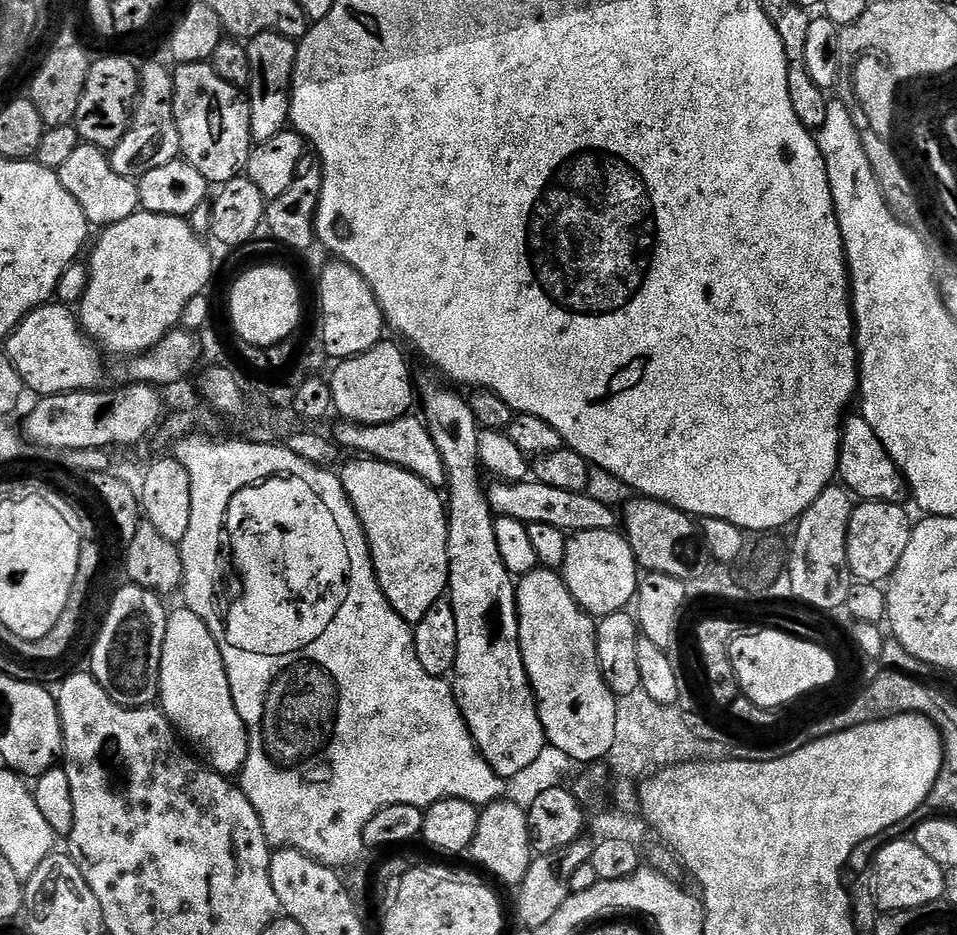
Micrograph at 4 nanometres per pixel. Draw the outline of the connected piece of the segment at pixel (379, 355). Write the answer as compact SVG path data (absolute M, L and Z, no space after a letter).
M385 338L370 350L335 365L330 383L332 407L337 417L340 415L354 424L381 424L394 422L413 411L414 376L412 380L408 360L404 357L405 349L399 343L391 344L390 340Z

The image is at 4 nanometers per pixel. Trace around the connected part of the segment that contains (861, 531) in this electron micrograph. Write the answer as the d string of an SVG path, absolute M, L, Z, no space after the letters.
M860 502L852 509L852 517L848 523L848 533L846 534L846 546L844 558L846 568L849 573L856 575L855 579L862 584L883 585L888 577L898 566L898 558L902 558L902 550L906 550L906 542L910 538L913 525L908 524L908 516L903 512L900 504L883 504L882 502Z

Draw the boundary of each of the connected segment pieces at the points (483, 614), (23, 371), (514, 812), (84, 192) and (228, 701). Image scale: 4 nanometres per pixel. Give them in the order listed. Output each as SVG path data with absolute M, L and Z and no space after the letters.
M435 375L419 377L418 388L424 391L424 412L422 411L422 419L430 438L434 438L434 446L438 446L438 450L442 454L442 462L446 470L446 507L448 509L448 591L447 599L452 601L452 609L454 610L454 619L458 622L458 658L456 659L456 667L454 675L451 677L450 683L452 691L456 693L456 701L462 710L462 718L466 722L466 726L470 730L470 734L474 738L476 748L482 754L486 763L491 766L496 774L505 780L515 776L518 772L525 770L538 757L546 741L544 738L544 727L540 721L540 715L536 709L536 698L532 694L532 687L528 681L526 674L526 666L522 658L522 650L520 649L520 631L518 630L518 614L516 613L516 586L517 581L506 570L506 566L502 566L502 557L498 555L498 542L494 542L494 513L488 504L488 493L486 491L485 481L480 481L482 477L482 469L480 467L480 459L478 458L478 438L481 434L481 427L476 423L473 412L470 410L467 399L463 395L459 396L451 387L440 388L441 381Z
M49 302L42 308L36 308L30 313L25 320L15 328L12 333L8 336L7 340L3 341L2 344L3 355L10 358L10 362L14 366L14 370L18 370L18 374L22 378L25 389L29 393L37 392L35 395L37 397L43 398L46 396L57 396L58 394L66 394L67 392L90 392L101 387L100 384L104 380L104 360L105 357L102 355L101 349L97 347L91 338L88 337L87 332L84 331L80 326L80 321L78 319L77 313L73 311L71 307L65 306L59 302Z
M507 798L483 805L478 818L478 830L474 830L471 856L473 862L481 864L494 879L501 880L504 884L512 884L511 886L519 886L522 878L526 878L526 870L530 870L534 859L525 809L519 808Z
M81 142L78 150L58 170L62 186L73 196L74 202L82 206L82 214L86 214L89 225L103 230L118 222L126 222L135 212L141 211L138 198L138 183L130 178L122 178L122 174L114 171L109 153L105 149Z
M187 606L168 614L160 659L158 704L177 733L197 748L197 757L207 767L221 776L239 775L248 753L248 731L234 706L222 645L214 640L206 622Z

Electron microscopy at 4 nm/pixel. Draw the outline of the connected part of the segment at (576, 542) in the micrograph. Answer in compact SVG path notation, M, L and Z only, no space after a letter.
M586 530L569 535L562 575L570 594L593 618L625 611L636 599L638 565L634 550L630 550L628 537L616 530Z

